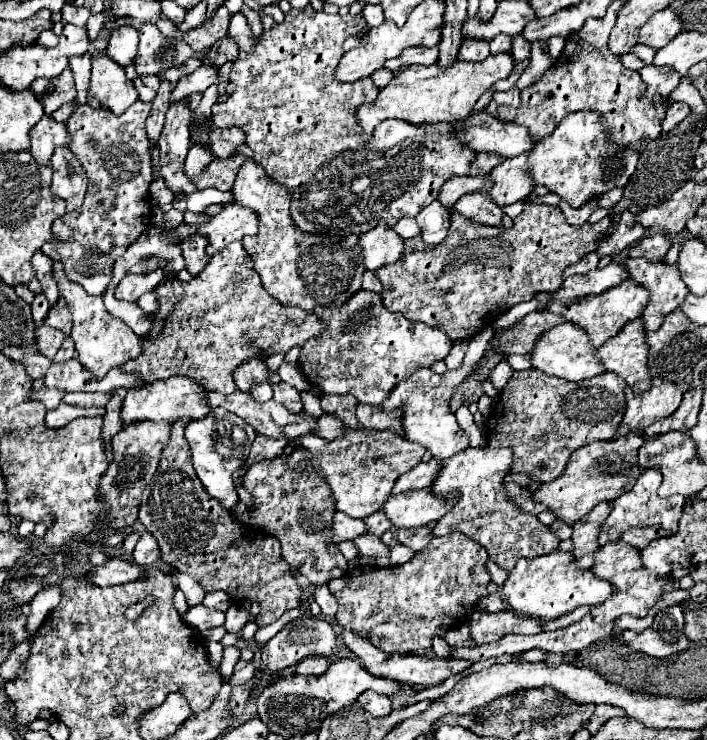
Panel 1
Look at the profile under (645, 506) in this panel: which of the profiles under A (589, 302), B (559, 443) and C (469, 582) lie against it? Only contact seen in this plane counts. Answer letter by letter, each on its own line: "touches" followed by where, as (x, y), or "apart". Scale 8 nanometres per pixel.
A: apart
B: apart
C: apart

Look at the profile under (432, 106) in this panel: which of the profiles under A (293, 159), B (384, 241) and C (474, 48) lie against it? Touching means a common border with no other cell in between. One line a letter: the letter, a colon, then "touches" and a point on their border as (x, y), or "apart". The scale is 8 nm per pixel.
A: touches (389, 119)
B: apart
C: touches (473, 62)

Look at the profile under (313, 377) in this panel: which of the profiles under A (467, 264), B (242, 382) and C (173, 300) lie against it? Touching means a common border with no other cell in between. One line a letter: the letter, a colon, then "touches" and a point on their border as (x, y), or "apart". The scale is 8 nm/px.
A: touches (415, 321)
B: apart
C: touches (320, 333)

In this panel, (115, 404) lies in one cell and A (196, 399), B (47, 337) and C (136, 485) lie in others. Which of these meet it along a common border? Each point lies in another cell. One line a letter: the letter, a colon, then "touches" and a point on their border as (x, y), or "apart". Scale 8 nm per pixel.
A: touches (121, 408)
B: apart
C: touches (112, 439)

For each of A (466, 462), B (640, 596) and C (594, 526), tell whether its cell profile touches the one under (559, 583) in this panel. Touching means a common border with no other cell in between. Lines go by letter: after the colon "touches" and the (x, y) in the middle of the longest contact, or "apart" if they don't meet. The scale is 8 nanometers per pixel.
A: touches (531, 557)
B: touches (606, 580)
C: touches (577, 564)

